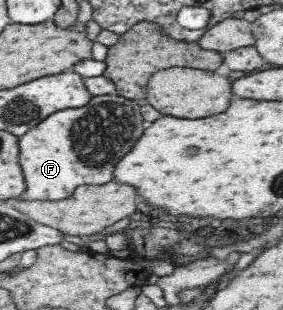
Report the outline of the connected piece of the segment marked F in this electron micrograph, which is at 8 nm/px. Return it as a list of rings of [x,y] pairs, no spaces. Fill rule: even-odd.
[[[101,95],[94,96],[92,99],[82,106],[81,108],[66,108],[51,114],[51,116],[45,117],[35,128],[30,128],[24,135],[21,135],[21,140],[19,141],[19,164],[21,165],[21,170],[25,179],[26,189],[24,193],[17,199],[21,201],[34,201],[34,200],[63,200],[73,196],[75,189],[81,185],[100,185],[105,184],[105,182],[111,182],[113,180],[113,170],[117,166],[117,160],[121,160],[121,156],[125,156],[125,152],[129,152],[129,148],[133,148],[133,144],[139,140],[139,136],[143,134],[143,118],[141,118],[141,112],[139,112],[139,106],[137,102],[129,100],[128,98],[115,95]]]

